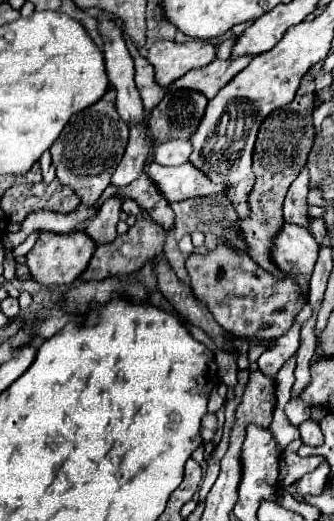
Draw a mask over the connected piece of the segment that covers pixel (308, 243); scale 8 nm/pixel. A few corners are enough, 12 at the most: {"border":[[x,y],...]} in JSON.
{"border":[[284,224],[274,262],[308,294],[316,240],[298,224]]}

